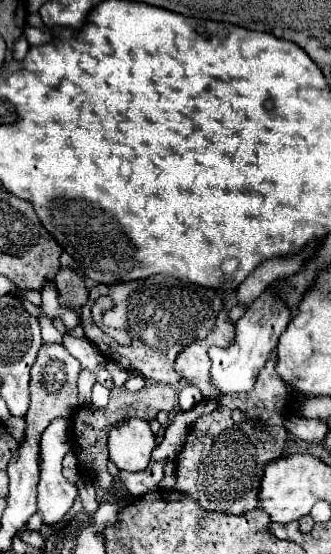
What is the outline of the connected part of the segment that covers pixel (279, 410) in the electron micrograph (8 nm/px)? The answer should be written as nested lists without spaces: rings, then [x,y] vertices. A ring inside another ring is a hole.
[[[270,359],[258,373],[258,383],[268,383],[268,403],[252,403],[250,405],[250,415],[252,413],[258,413],[260,417],[264,417],[264,423],[266,423],[266,429],[254,429],[250,427],[248,423],[246,425],[236,425],[230,417],[230,403],[222,409],[216,409],[214,413],[210,415],[204,415],[200,417],[192,427],[190,427],[190,433],[186,437],[186,443],[182,447],[182,451],[178,453],[176,457],[176,491],[180,493],[188,493],[198,505],[202,511],[218,511],[218,513],[224,513],[224,515],[240,515],[240,513],[246,513],[246,511],[252,511],[258,507],[258,493],[260,493],[260,481],[262,481],[262,475],[264,475],[264,467],[278,459],[282,455],[282,449],[286,445],[286,439],[288,439],[288,433],[282,425],[282,421],[286,419],[288,411],[286,411],[286,395],[288,395],[288,387],[284,385],[284,381],[280,379],[280,375],[276,373],[276,359]]]

